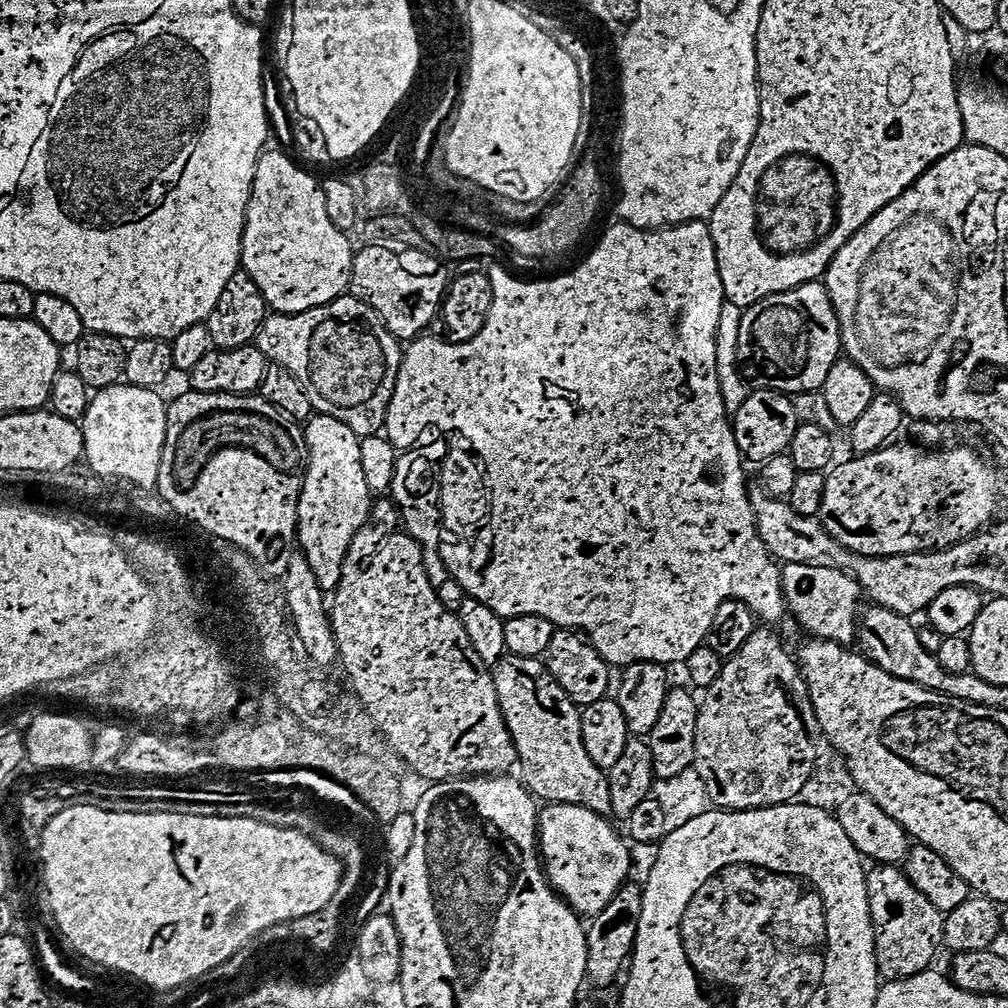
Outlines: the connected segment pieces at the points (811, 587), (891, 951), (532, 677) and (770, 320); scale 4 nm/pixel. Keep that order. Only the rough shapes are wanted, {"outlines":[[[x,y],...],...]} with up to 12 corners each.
{"outlines":[[[782,568],[787,611],[813,637],[851,645],[858,582],[839,569]],[[897,865],[867,871],[881,977],[927,971],[945,915]],[[538,658],[492,668],[524,786],[612,812],[581,709]],[[823,283],[740,313],[736,365],[757,389],[821,391],[841,356]]]}

